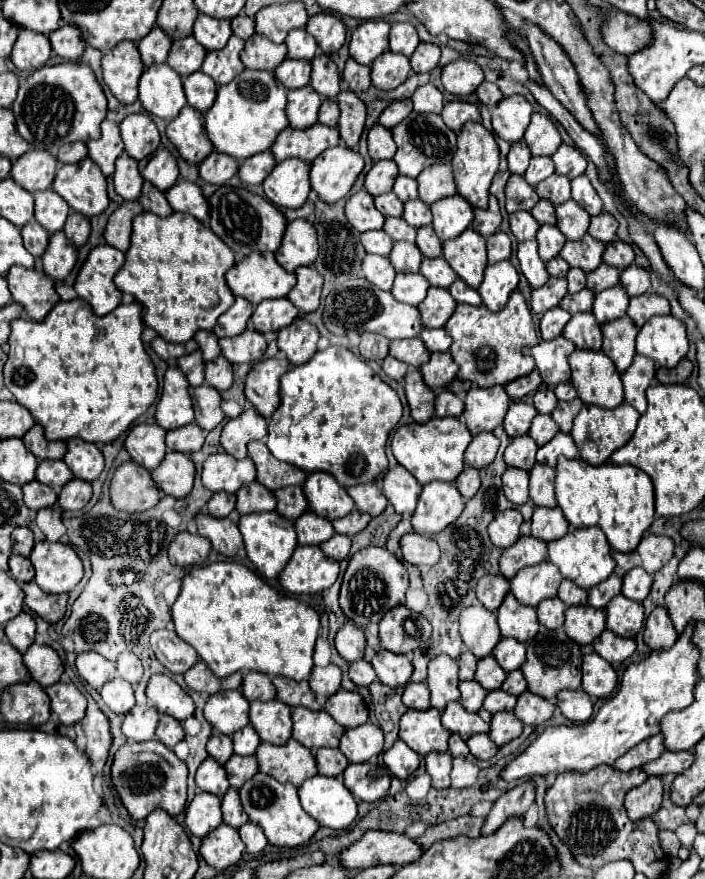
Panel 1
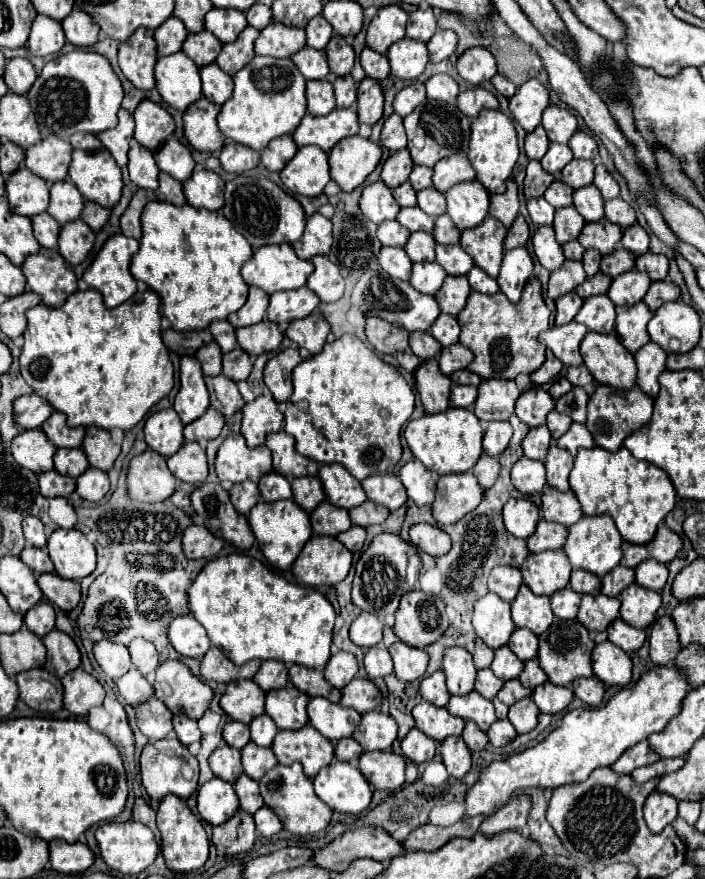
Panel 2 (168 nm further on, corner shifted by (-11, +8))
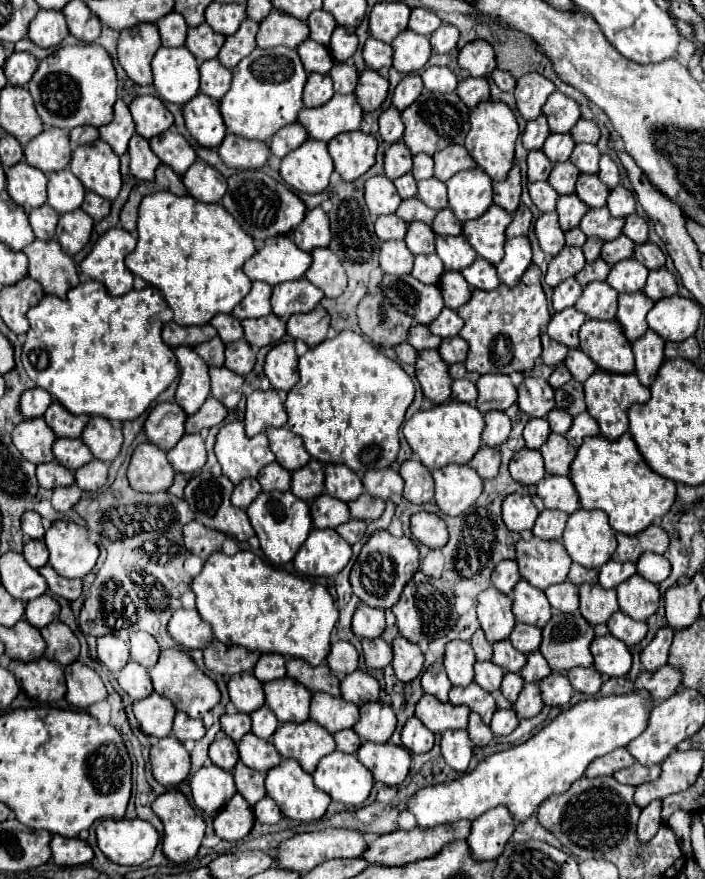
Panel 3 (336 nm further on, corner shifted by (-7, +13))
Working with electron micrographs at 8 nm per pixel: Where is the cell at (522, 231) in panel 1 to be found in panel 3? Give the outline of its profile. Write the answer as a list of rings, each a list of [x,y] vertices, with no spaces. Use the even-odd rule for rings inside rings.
[[[538,181],[538,183],[530,183],[528,187],[532,203],[538,207],[540,213],[548,213],[556,209],[556,199],[558,193],[548,185],[548,181]]]

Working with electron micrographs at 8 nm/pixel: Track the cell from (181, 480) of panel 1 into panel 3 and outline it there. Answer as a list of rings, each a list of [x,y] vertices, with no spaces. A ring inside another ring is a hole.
[[[184,435],[168,451],[168,461],[178,473],[196,473],[206,463],[206,449],[200,435]]]

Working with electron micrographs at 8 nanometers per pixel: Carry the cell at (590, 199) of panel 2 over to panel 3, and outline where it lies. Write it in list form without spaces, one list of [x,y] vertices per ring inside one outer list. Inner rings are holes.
[[[580,175],[578,177],[578,183],[576,183],[576,195],[590,207],[590,209],[600,209],[606,205],[606,199],[608,199],[608,189],[606,185],[596,177],[584,177]]]

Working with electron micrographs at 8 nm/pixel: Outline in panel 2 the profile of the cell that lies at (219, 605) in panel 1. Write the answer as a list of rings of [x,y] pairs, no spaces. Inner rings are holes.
[[[230,554],[210,560],[188,588],[194,618],[206,628],[208,638],[238,666],[254,660],[282,660],[322,670],[330,658],[336,610],[318,590],[292,584],[260,560]]]

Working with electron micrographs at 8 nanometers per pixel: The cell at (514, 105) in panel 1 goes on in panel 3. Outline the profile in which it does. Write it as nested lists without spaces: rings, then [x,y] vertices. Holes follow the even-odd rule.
[[[540,73],[522,75],[516,83],[516,89],[514,89],[516,107],[518,107],[520,115],[526,121],[536,119],[542,111],[542,105],[546,103],[550,93],[554,93],[554,91],[556,91],[554,83],[546,77],[542,77]]]

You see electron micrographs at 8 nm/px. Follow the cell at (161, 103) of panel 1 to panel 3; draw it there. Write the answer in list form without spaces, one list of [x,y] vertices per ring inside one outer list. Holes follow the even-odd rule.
[[[160,47],[152,59],[152,73],[164,101],[184,105],[198,93],[198,63],[186,47]]]

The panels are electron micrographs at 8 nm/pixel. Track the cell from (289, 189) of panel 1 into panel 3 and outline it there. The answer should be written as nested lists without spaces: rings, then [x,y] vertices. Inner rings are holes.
[[[306,139],[298,149],[288,153],[280,165],[282,181],[300,193],[322,193],[334,171],[326,143]]]

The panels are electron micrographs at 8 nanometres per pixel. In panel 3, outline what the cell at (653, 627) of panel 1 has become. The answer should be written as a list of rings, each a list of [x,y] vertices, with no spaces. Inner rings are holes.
[[[666,625],[666,627],[660,627],[658,633],[654,635],[654,639],[650,641],[650,645],[642,651],[640,659],[642,659],[642,665],[646,671],[652,671],[652,669],[660,669],[660,665],[664,665],[668,661],[668,651],[670,651],[670,643],[672,643],[672,627]]]

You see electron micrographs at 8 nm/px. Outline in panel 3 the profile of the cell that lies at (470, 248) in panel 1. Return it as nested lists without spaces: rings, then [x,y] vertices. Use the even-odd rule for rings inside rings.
[[[492,205],[482,217],[466,221],[462,225],[462,235],[480,257],[490,261],[492,265],[498,265],[504,257],[504,231],[510,225],[510,221],[510,213],[506,213],[498,205]]]

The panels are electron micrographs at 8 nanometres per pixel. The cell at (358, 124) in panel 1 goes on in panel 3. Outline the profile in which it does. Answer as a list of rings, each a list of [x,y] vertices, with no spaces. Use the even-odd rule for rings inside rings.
[[[364,69],[358,79],[354,95],[364,113],[372,113],[382,105],[382,101],[388,95],[388,79],[384,79],[378,71]]]

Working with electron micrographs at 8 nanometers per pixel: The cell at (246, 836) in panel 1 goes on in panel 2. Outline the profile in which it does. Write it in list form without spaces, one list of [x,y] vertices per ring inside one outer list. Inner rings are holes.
[[[262,806],[262,808],[254,814],[254,822],[256,822],[256,830],[258,830],[262,836],[266,836],[266,838],[270,838],[270,836],[274,836],[274,834],[278,834],[278,832],[282,830],[280,818],[278,818],[268,806]]]

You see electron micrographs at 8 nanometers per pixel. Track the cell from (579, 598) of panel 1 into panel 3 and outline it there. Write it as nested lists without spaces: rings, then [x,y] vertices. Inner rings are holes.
[[[572,563],[570,573],[568,573],[568,581],[574,583],[574,585],[582,585],[582,583],[590,583],[592,585],[592,583],[598,583],[598,571]]]

